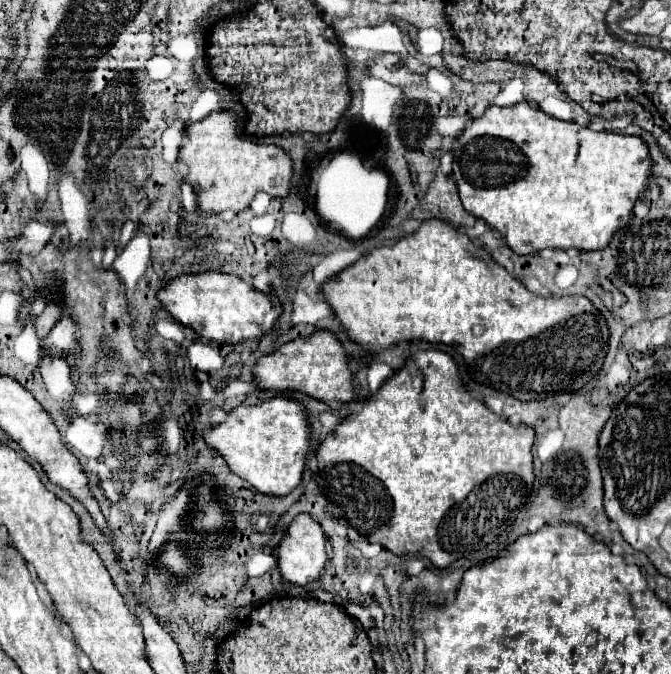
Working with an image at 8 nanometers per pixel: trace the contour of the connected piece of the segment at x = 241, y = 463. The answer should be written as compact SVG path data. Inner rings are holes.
M272 398L258 406L234 408L222 424L204 432L204 440L224 456L234 474L248 480L258 492L284 496L302 482L310 446L310 418L302 402Z

